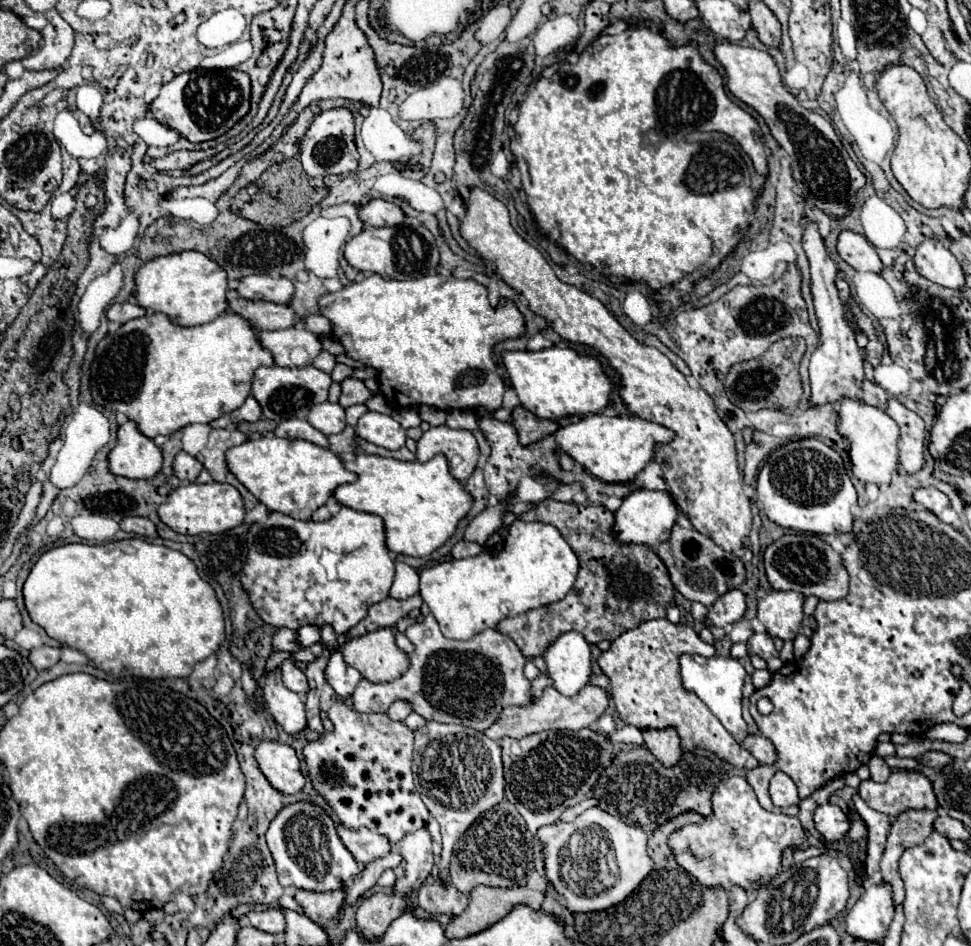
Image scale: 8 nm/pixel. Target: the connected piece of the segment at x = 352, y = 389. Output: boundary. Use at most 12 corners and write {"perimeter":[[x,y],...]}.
{"perimeter":[[358,378],[340,382],[340,406],[364,404],[374,396]]}

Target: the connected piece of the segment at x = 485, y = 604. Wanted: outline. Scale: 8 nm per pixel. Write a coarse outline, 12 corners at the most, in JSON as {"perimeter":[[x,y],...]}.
{"perimeter":[[514,520],[498,554],[422,570],[444,636],[564,598],[578,556]]}

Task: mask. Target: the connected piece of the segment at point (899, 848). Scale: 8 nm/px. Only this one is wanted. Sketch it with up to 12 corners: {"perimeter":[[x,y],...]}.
{"perimeter":[[902,812],[880,862],[894,904],[904,902],[898,860],[934,830],[936,812]]}

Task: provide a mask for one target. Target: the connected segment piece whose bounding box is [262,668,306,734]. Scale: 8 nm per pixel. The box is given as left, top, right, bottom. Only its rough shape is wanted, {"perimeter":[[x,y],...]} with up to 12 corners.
{"perimeter":[[280,668],[266,672],[268,712],[298,734],[306,728],[304,702],[282,684]]}

